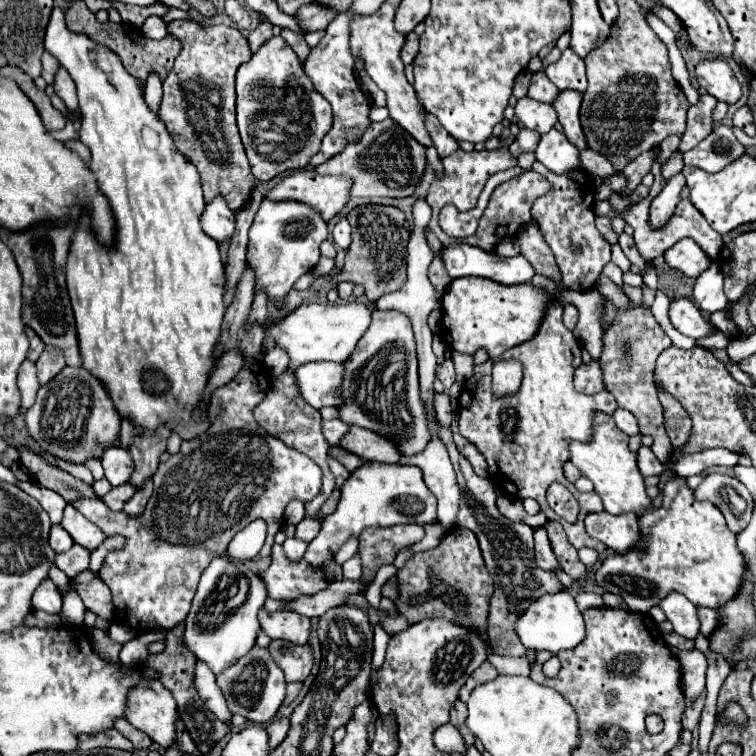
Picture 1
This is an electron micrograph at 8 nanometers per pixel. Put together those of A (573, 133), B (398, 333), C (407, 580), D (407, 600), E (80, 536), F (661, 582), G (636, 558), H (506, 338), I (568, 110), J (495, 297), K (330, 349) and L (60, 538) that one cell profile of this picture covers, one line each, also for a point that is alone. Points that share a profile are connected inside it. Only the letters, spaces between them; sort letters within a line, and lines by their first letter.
A I
B
C D
E
F G
H J
K
L

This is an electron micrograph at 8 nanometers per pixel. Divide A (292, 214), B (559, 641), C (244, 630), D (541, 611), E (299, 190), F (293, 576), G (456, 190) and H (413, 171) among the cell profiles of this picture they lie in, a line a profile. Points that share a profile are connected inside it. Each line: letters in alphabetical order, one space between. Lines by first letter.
A
B D
C
E
F
G
H

